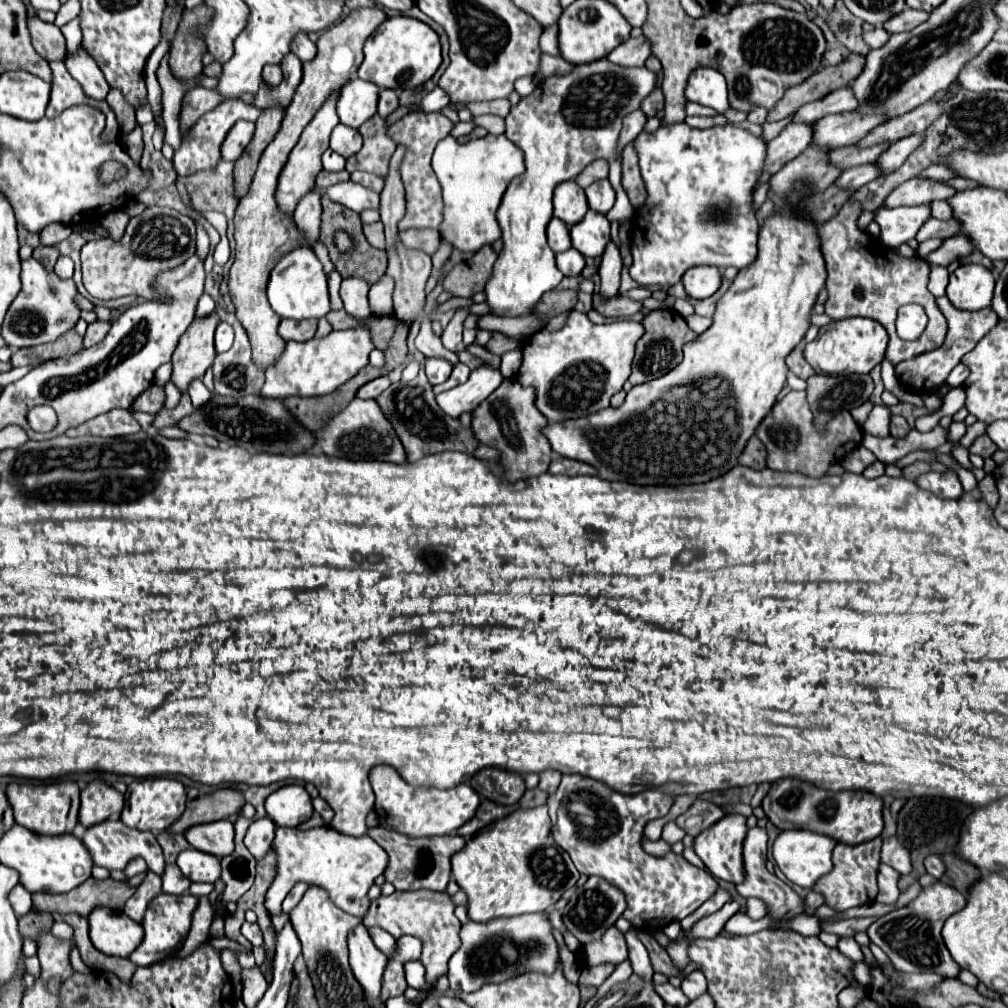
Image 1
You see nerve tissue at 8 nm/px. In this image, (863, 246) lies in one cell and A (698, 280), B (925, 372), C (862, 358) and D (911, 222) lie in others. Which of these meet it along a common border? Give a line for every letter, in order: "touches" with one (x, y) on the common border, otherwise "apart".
A: apart
B: touches (944, 335)
C: touches (875, 321)
D: touches (885, 244)

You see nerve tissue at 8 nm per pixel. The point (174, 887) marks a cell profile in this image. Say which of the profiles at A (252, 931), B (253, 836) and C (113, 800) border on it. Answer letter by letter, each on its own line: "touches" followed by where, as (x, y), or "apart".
A: apart
B: apart
C: apart

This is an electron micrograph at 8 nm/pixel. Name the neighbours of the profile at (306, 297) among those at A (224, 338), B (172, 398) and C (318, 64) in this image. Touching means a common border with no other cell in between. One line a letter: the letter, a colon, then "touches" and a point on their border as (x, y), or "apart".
A: apart
B: apart
C: touches (269, 278)

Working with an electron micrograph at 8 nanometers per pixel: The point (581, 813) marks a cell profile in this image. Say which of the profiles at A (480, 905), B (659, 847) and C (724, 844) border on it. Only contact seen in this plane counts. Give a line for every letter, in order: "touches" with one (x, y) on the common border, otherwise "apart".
A: touches (564, 850)
B: touches (649, 852)
C: touches (710, 873)

